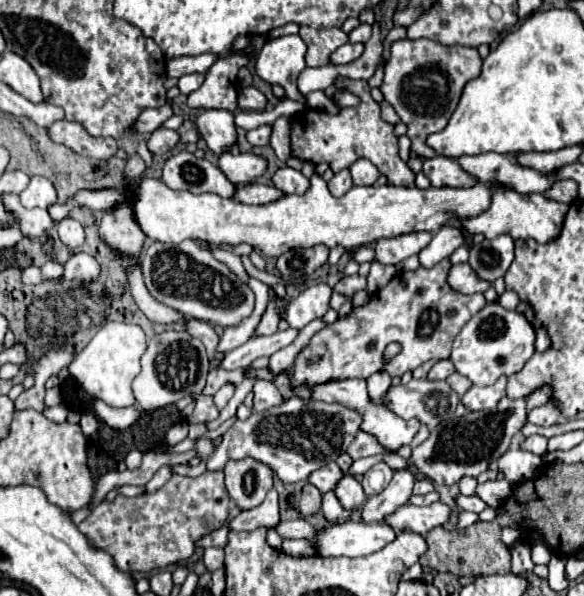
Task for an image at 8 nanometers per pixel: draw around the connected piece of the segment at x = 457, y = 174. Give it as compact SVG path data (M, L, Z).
M443 155L425 159L423 173L429 177L431 187L473 187L475 183L479 183L479 179L467 175L467 171L459 167L459 161Z

